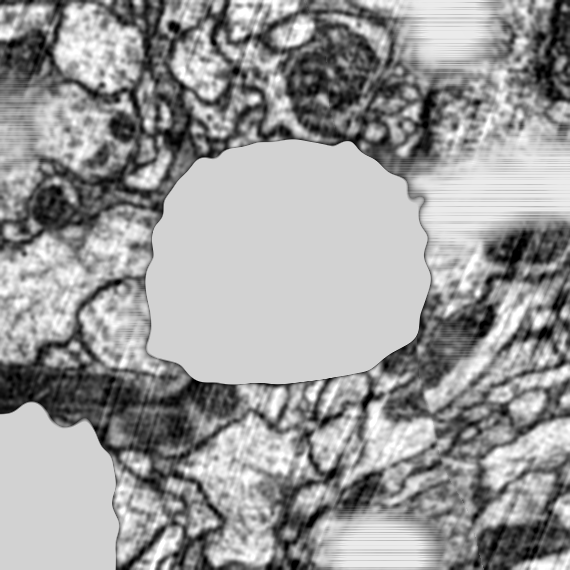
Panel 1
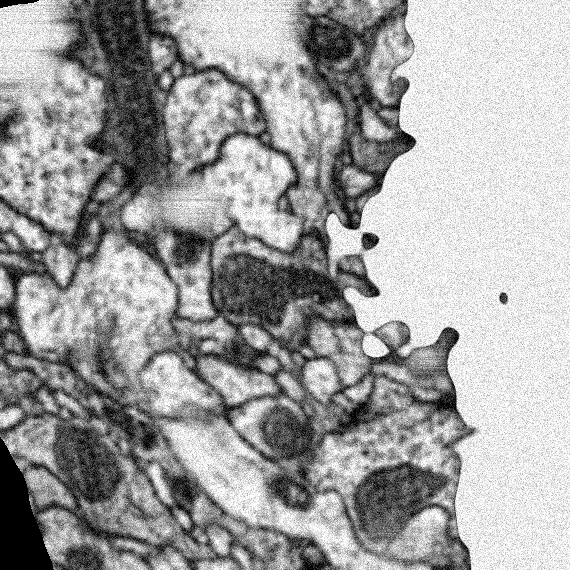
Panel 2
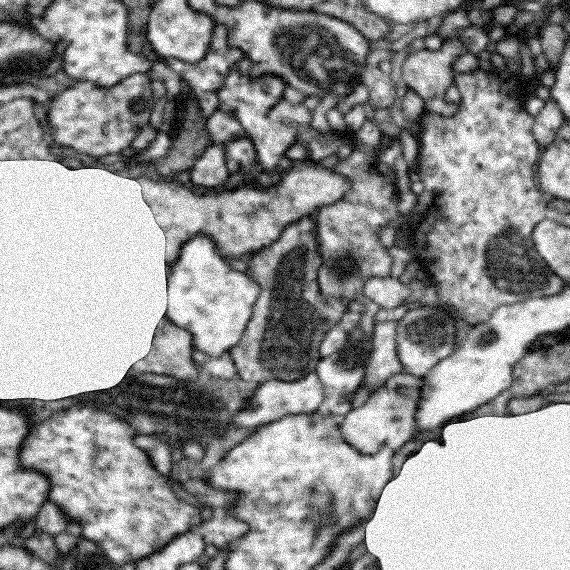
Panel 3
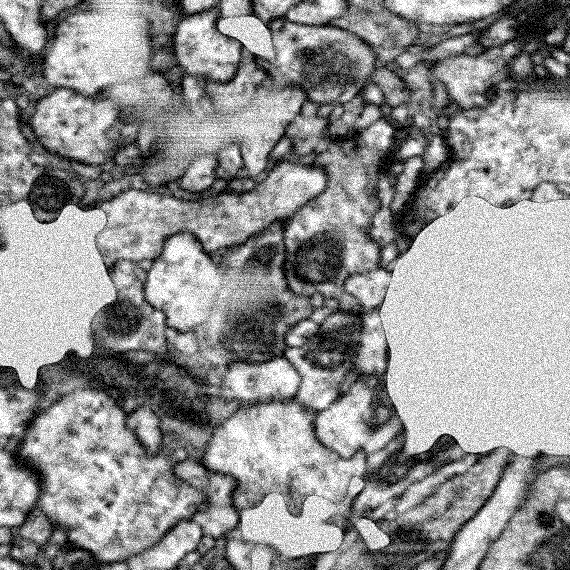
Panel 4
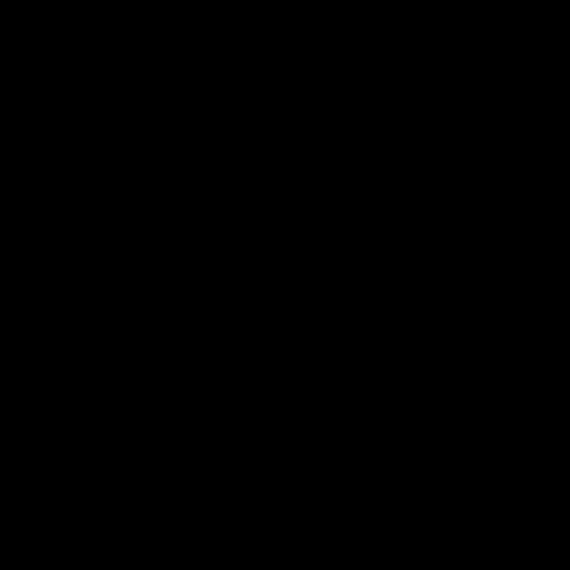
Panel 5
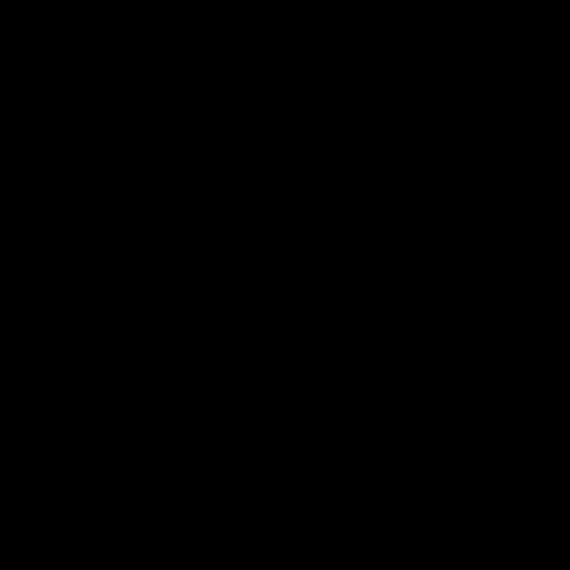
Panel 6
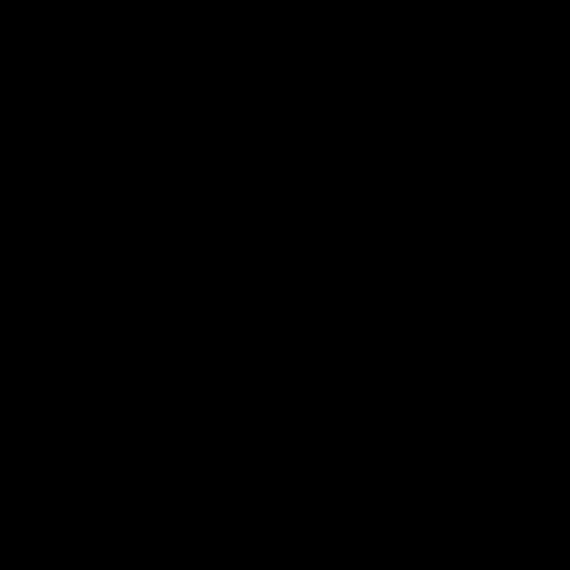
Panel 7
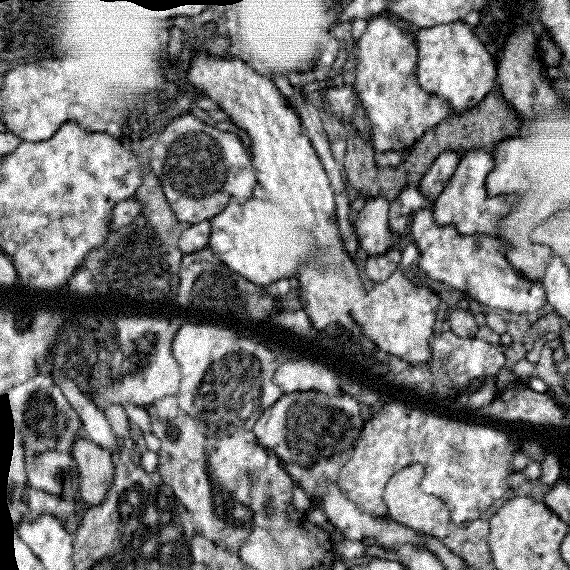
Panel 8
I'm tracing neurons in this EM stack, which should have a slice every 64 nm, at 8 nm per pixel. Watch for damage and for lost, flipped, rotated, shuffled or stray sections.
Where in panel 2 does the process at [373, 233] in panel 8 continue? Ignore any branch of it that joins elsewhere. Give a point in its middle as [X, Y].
[356, 184]

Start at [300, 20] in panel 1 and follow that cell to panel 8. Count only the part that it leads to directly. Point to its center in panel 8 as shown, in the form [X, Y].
[560, 291]

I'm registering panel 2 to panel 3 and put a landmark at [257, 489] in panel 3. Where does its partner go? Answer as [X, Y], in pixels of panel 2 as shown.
[104, 287]

